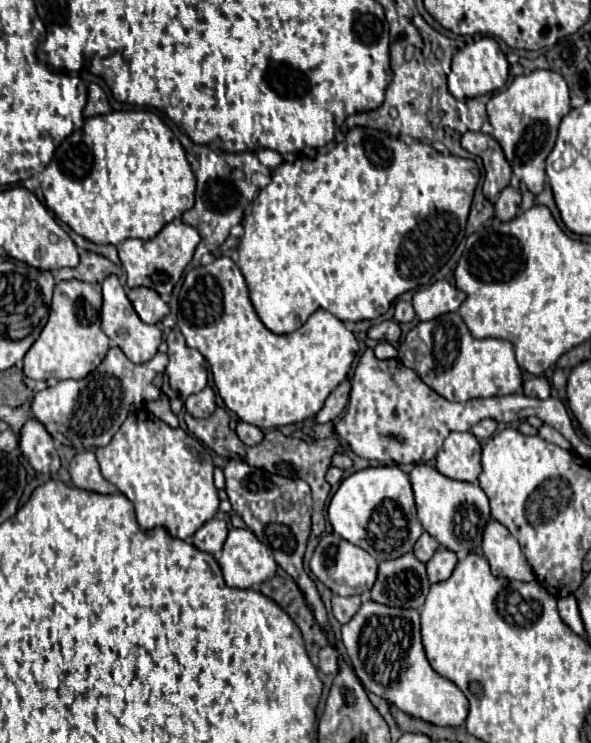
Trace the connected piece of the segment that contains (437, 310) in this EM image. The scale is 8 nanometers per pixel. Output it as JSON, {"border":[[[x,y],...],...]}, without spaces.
{"border":[[[439,280],[413,294],[413,308],[419,320],[433,320],[441,314],[457,312],[457,308],[465,302],[465,298],[467,294],[459,290],[457,300],[457,288],[451,286],[447,280]]]}

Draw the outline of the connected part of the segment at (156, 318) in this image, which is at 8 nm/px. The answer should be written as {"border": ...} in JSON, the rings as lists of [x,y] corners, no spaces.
{"border":[[[133,288],[127,296],[139,318],[147,324],[157,324],[169,314],[169,306],[151,288]]]}

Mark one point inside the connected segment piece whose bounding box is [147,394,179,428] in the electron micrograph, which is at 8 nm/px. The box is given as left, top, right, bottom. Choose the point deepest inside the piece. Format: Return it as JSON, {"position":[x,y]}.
{"position":[161,409]}

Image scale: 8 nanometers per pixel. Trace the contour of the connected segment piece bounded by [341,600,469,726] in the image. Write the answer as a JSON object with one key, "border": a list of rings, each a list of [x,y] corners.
{"border":[[[365,600],[357,614],[343,624],[341,636],[353,670],[367,690],[393,702],[405,714],[437,726],[461,726],[465,722],[469,702],[451,680],[439,676],[431,668],[421,642],[421,622],[417,610],[391,608]]]}

